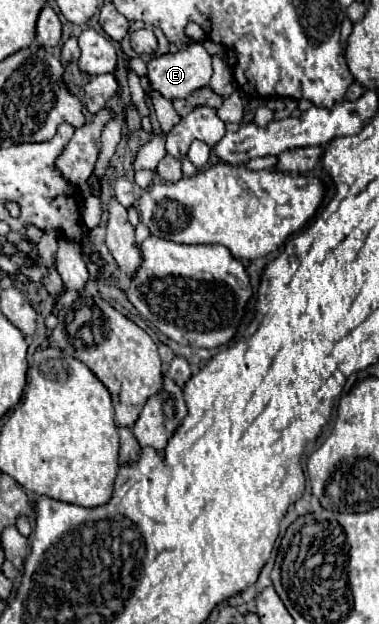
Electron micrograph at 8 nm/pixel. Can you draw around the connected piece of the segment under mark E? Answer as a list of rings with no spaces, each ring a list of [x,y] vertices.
[[[193,43],[183,51],[177,51],[175,55],[167,53],[161,57],[155,57],[147,63],[147,83],[153,91],[159,91],[165,99],[175,101],[175,99],[185,99],[197,89],[209,87],[211,79],[211,55],[203,49],[203,45]]]

